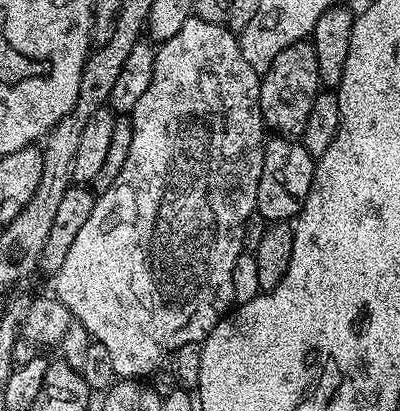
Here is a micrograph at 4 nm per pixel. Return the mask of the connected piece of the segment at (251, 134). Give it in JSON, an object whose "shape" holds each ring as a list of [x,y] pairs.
{"shape":[[[192,17],[185,21],[185,25],[181,25],[181,29],[177,29],[174,37],[164,39],[158,44],[153,65],[153,81],[149,81],[149,89],[145,89],[141,101],[137,101],[135,108],[129,112],[133,125],[129,157],[125,157],[125,165],[121,165],[117,181],[113,181],[113,185],[109,185],[109,189],[102,191],[96,198],[88,221],[78,230],[65,261],[53,275],[54,298],[62,301],[65,309],[69,309],[72,320],[81,324],[92,340],[105,345],[114,374],[119,379],[139,381],[152,376],[164,360],[177,349],[181,349],[181,345],[202,344],[220,319],[232,310],[235,303],[233,265],[237,265],[237,257],[244,254],[243,227],[247,224],[247,218],[256,214],[257,185],[261,181],[265,124],[259,104],[260,80],[261,76],[255,72],[253,65],[245,61],[236,32],[224,24],[210,23]]]}

